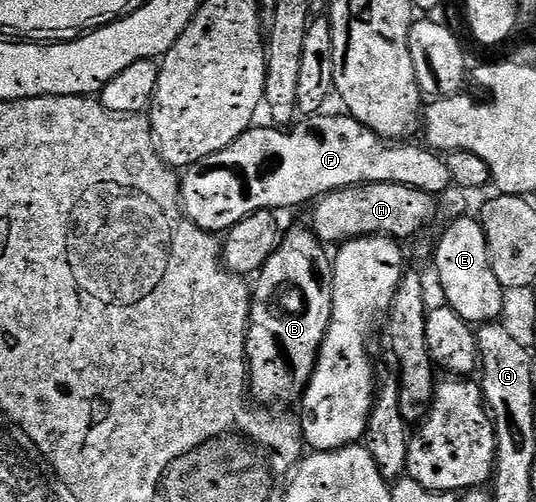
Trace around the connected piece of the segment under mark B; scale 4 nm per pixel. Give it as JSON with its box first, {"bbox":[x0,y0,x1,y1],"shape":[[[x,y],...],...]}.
{"bbox":[245,227,333,405],"shape":[[[308,227],[290,232],[288,229],[256,280],[257,285],[251,288],[249,337],[245,340],[247,388],[258,405],[296,405],[313,377],[313,367],[333,317],[330,249]]]}

